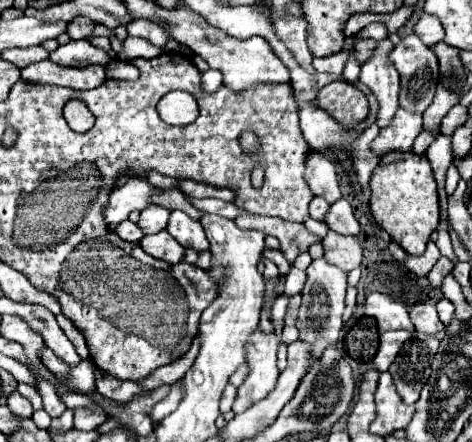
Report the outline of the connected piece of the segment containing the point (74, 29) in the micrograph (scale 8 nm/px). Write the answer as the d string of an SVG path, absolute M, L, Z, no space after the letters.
M77 16L69 26L67 26L67 34L69 38L91 38L93 34L93 22L85 16Z

